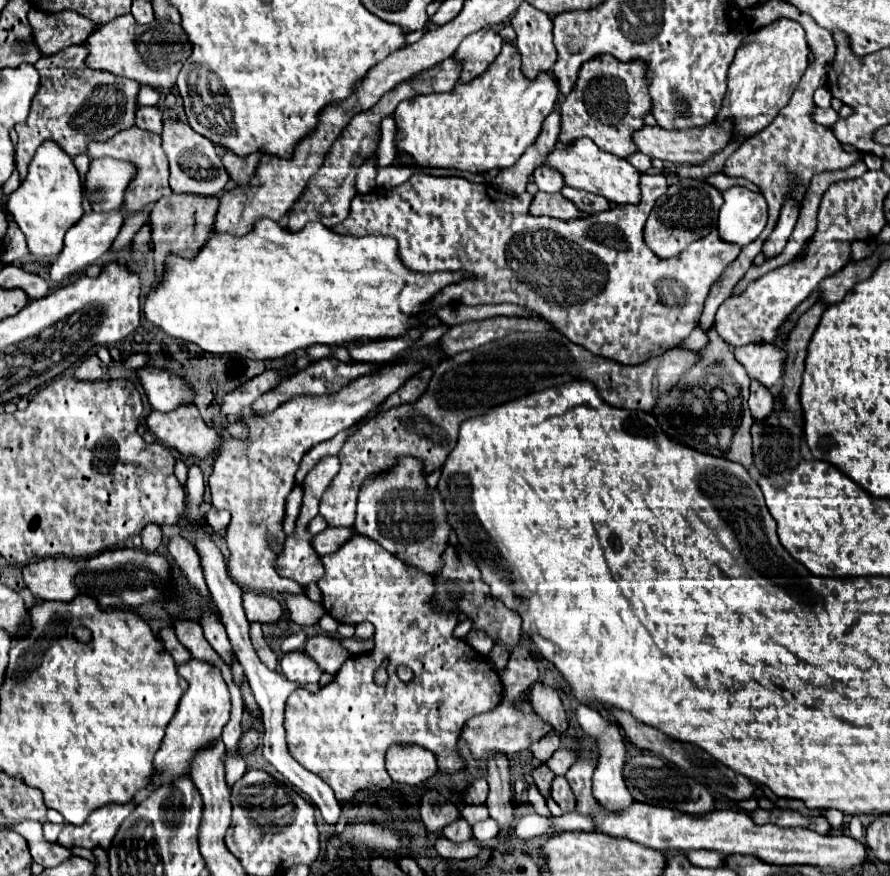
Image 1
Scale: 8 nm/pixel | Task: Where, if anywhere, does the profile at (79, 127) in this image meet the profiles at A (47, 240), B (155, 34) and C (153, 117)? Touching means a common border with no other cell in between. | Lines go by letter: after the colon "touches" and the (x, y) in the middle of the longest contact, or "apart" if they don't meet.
A: touches (39, 146)
B: touches (106, 70)
C: touches (134, 115)

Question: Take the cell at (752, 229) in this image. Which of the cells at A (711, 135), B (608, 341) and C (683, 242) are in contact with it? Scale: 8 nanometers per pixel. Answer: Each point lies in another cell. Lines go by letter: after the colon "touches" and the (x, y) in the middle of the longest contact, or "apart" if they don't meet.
A: apart
B: touches (725, 240)
C: touches (719, 210)

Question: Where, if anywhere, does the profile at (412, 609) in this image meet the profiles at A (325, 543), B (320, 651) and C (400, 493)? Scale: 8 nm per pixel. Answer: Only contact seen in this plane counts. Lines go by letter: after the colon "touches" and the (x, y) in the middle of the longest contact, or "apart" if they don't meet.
A: touches (340, 545)
B: touches (343, 664)
C: touches (392, 553)

